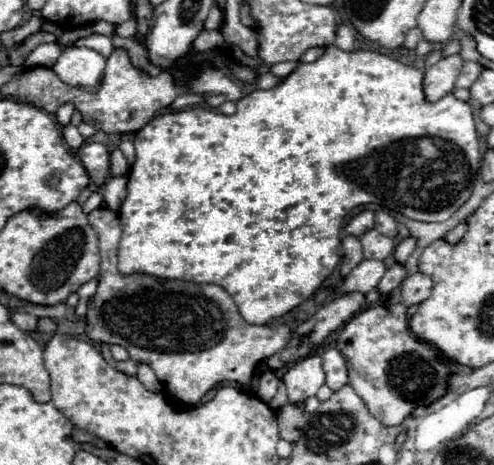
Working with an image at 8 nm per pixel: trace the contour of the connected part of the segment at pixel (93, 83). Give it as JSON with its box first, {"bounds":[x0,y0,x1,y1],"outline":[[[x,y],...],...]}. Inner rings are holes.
{"bounds":[52,46,106,88],"outline":[[[70,46],[64,48],[52,70],[68,86],[87,86],[96,88],[102,80],[106,58],[90,48]]]}

